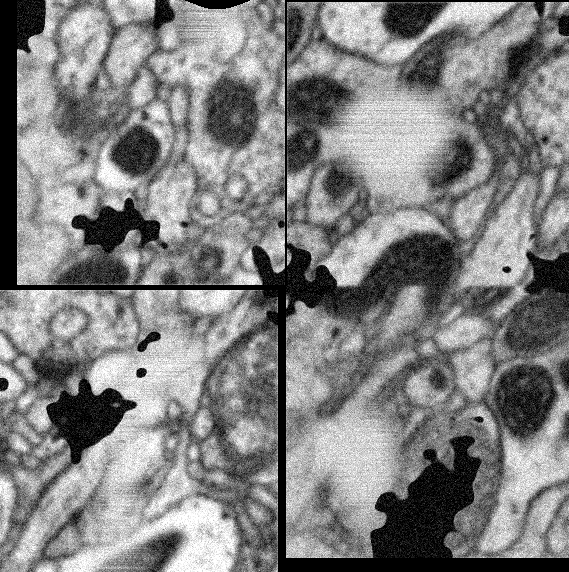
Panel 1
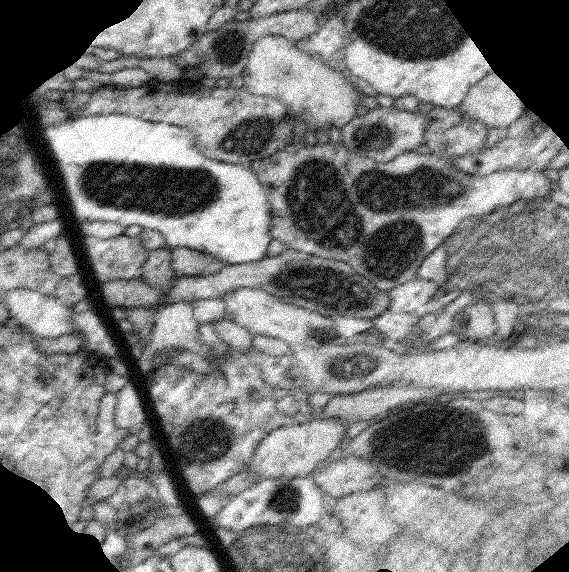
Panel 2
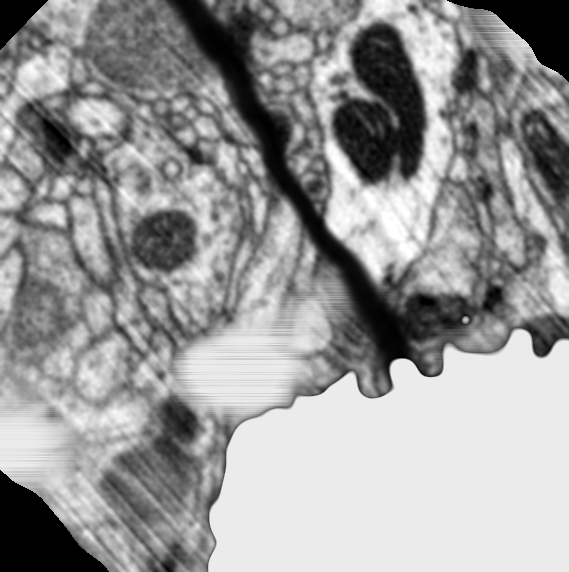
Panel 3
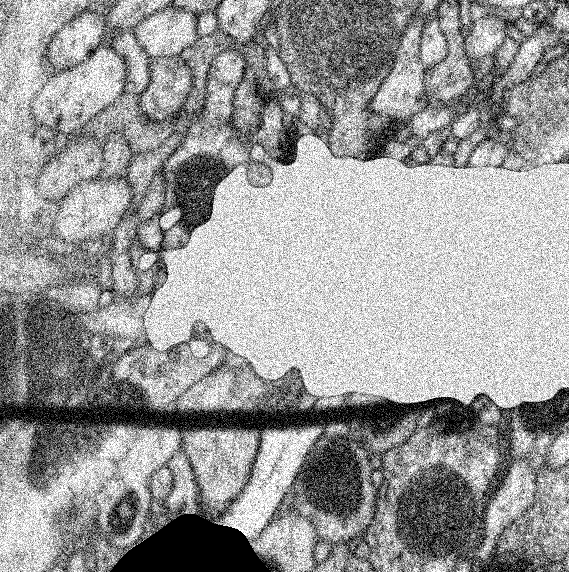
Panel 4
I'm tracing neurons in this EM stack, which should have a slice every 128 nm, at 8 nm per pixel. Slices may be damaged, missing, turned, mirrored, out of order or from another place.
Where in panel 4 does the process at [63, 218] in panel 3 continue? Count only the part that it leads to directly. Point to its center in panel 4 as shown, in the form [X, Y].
[139, 63]

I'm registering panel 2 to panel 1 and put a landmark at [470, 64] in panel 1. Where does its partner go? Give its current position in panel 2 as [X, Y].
[187, 116]

